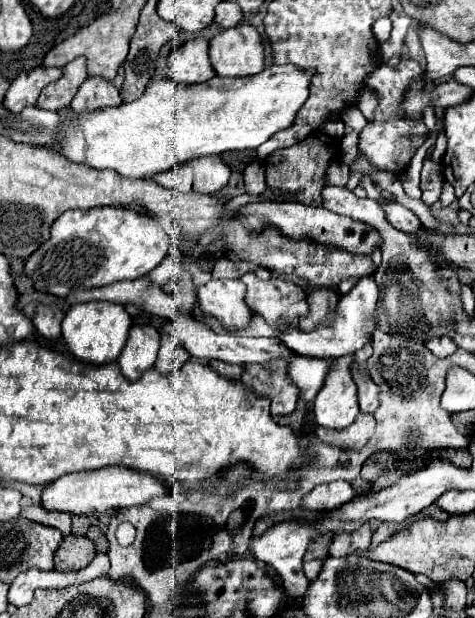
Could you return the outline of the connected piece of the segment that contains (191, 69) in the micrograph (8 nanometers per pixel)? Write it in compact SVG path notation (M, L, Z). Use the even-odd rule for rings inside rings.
M189 39L173 51L169 59L169 77L181 83L205 83L217 73L209 61L209 41Z

